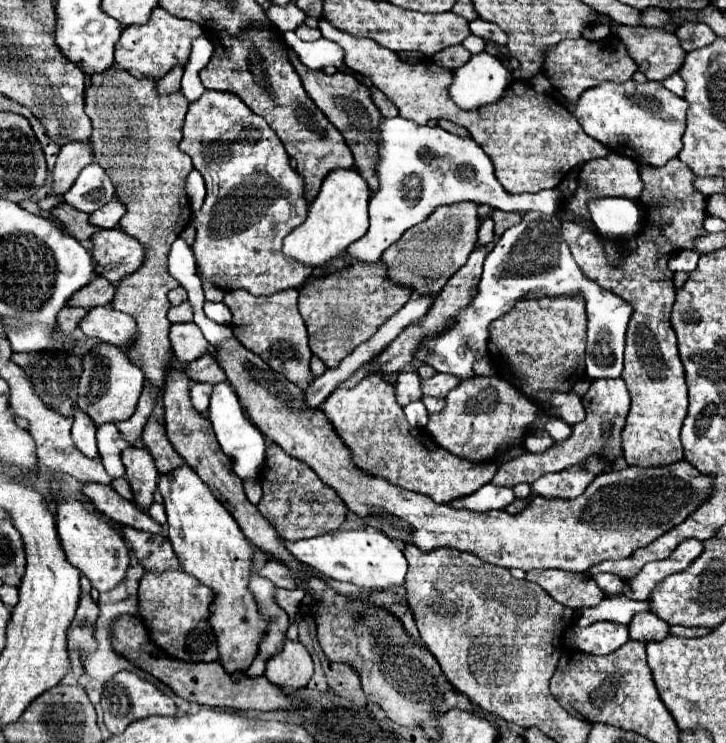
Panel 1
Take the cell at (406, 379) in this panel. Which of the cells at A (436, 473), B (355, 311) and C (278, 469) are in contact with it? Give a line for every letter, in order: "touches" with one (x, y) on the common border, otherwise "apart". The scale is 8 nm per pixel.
A: touches (395, 396)
B: apart
C: apart

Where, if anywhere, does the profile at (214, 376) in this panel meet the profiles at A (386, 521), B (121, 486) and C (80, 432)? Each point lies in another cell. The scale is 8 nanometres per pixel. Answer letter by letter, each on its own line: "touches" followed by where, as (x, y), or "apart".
A: touches (221, 368)
B: apart
C: apart

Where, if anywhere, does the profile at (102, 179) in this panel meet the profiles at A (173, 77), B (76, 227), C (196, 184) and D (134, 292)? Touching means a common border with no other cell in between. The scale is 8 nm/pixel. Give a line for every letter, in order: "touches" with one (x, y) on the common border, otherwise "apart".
A: apart
B: touches (75, 207)
C: apart
D: touches (108, 175)

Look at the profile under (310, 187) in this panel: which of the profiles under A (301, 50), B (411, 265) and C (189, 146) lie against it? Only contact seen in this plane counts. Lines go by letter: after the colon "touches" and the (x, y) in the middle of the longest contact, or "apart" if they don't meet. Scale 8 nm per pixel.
A: touches (283, 41)
B: apart
C: touches (273, 130)

